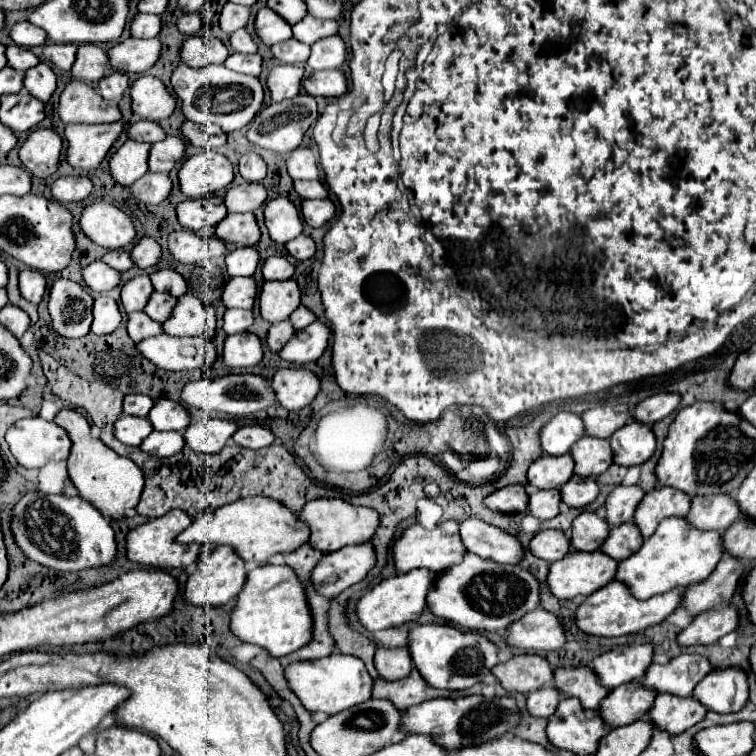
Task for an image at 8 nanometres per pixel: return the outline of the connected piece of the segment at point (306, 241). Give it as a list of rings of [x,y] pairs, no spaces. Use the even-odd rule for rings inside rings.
[[[298,235],[296,239],[286,243],[286,249],[290,255],[294,255],[296,259],[310,259],[316,253],[316,245],[314,239],[308,235]]]

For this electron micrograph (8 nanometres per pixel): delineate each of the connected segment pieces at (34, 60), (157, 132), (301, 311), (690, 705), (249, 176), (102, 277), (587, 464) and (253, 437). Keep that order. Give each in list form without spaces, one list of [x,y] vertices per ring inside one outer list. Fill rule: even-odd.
[[[10,45],[6,49],[6,57],[8,57],[10,67],[14,67],[16,71],[28,71],[30,67],[36,67],[40,63],[40,59],[30,49],[20,47],[20,45]]]
[[[142,119],[142,121],[130,125],[130,129],[128,129],[128,137],[134,139],[134,141],[156,143],[156,141],[166,139],[166,133],[164,133],[164,129],[162,129],[156,121],[146,121],[146,119]]]
[[[300,305],[300,307],[290,315],[290,321],[294,323],[294,327],[296,327],[296,329],[304,329],[304,327],[308,327],[310,323],[314,323],[314,321],[316,321],[316,315],[314,315],[308,307]]]
[[[662,693],[656,697],[654,707],[650,709],[650,719],[658,729],[666,729],[668,733],[676,735],[702,721],[706,711],[708,709],[694,697]]]
[[[246,153],[240,157],[240,163],[238,163],[238,169],[240,169],[240,175],[246,179],[246,181],[262,181],[266,177],[266,161],[256,155],[256,153]]]
[[[102,261],[90,263],[82,273],[84,273],[84,283],[94,293],[108,293],[110,289],[114,289],[122,283],[122,273],[114,271],[110,265],[106,265]]]
[[[584,435],[578,443],[574,443],[570,453],[576,463],[574,473],[580,477],[598,477],[614,463],[610,439]]]
[[[248,425],[248,427],[240,427],[234,437],[232,437],[238,445],[246,447],[246,449],[262,449],[262,447],[270,447],[274,443],[274,433],[268,427],[262,425]]]

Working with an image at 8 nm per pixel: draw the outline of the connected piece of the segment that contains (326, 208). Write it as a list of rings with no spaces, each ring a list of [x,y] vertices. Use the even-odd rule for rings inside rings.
[[[330,199],[302,201],[302,215],[310,227],[322,227],[336,215],[336,205]]]

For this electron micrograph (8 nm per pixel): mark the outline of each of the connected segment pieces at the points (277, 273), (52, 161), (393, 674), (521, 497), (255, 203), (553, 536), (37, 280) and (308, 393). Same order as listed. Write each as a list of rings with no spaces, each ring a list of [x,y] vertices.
[[[268,257],[262,267],[264,280],[286,280],[294,275],[294,265],[286,257]]]
[[[36,129],[20,147],[22,165],[36,177],[50,177],[60,163],[62,137],[54,129]]]
[[[378,647],[374,655],[374,665],[382,679],[390,679],[390,681],[404,679],[412,671],[410,651],[406,647],[394,647],[394,649]]]
[[[508,485],[494,491],[484,499],[486,507],[502,513],[526,513],[528,511],[528,493],[524,485]]]
[[[240,183],[226,191],[224,203],[230,213],[246,213],[256,211],[264,201],[268,193],[262,183]]]
[[[550,529],[550,531],[540,531],[532,541],[530,541],[530,551],[540,557],[546,559],[550,563],[566,557],[570,553],[570,539],[564,535],[564,531],[560,529]]]
[[[24,269],[24,271],[20,271],[18,281],[20,281],[22,297],[26,297],[30,303],[38,305],[46,293],[46,277],[36,269]]]
[[[300,365],[278,369],[272,377],[272,383],[280,405],[288,411],[300,411],[308,407],[320,389],[318,375]]]

